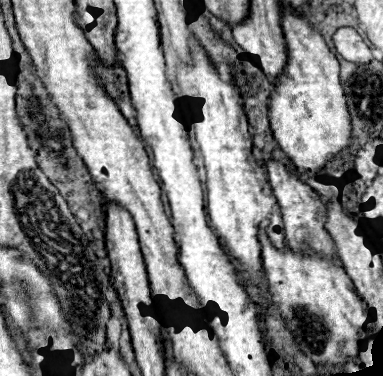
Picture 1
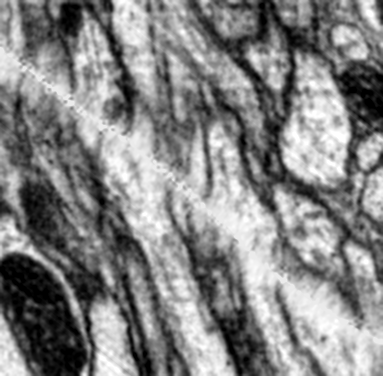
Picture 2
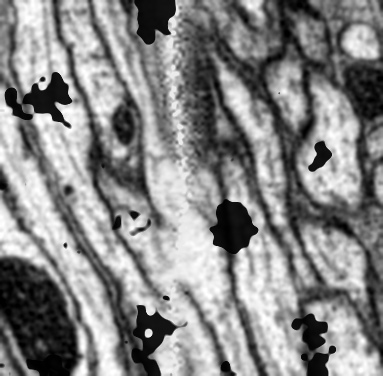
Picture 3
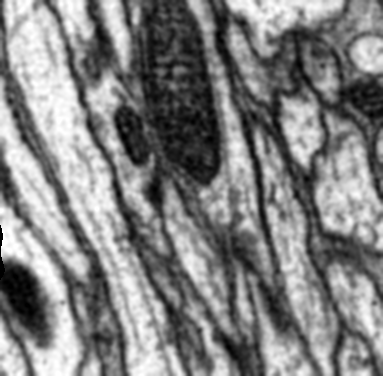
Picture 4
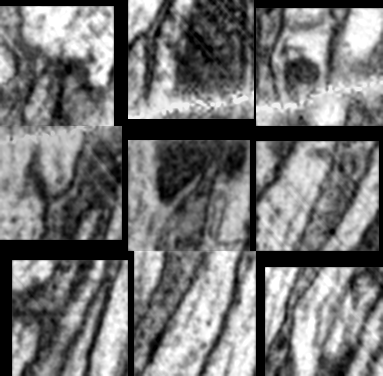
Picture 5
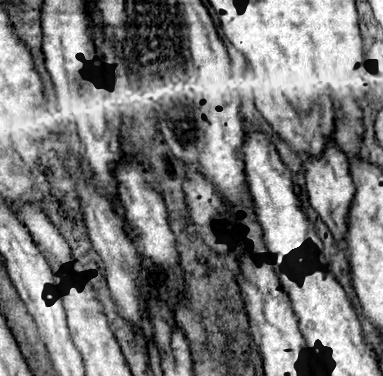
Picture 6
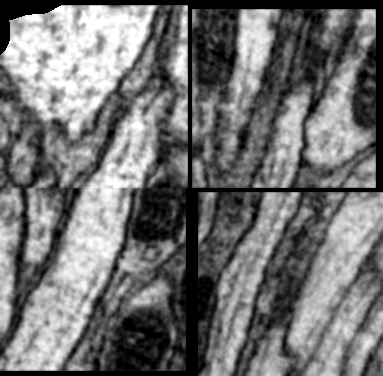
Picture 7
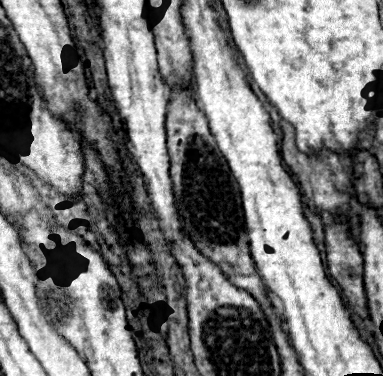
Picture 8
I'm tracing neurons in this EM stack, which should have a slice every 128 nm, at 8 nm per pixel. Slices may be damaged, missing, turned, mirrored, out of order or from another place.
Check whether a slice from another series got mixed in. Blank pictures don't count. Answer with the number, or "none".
none

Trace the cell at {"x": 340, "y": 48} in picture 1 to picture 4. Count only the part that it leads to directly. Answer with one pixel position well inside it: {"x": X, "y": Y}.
{"x": 371, "y": 54}

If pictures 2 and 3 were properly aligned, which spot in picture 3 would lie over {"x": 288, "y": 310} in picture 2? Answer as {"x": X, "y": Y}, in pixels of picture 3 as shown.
{"x": 280, "y": 301}

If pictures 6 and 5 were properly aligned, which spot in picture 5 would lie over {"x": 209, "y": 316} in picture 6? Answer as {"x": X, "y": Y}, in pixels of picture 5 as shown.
{"x": 179, "y": 318}

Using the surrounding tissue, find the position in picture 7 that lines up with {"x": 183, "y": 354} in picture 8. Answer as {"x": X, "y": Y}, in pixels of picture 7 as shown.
{"x": 205, "y": 358}

